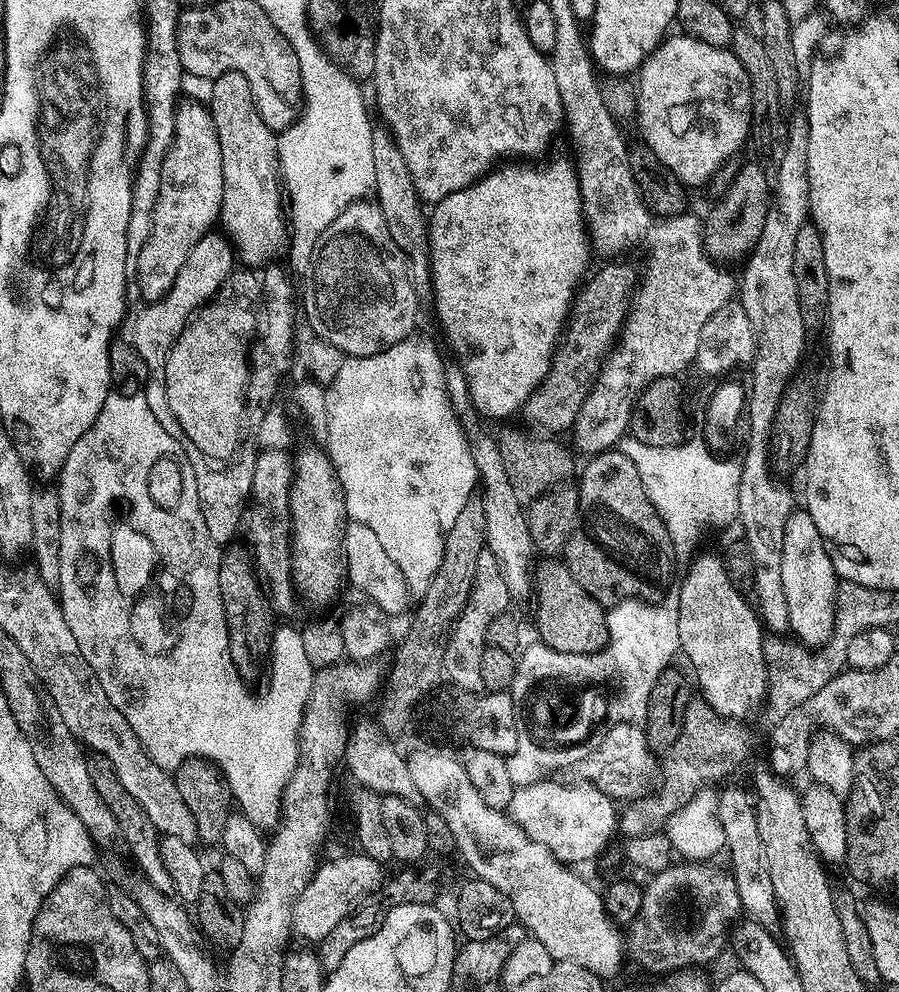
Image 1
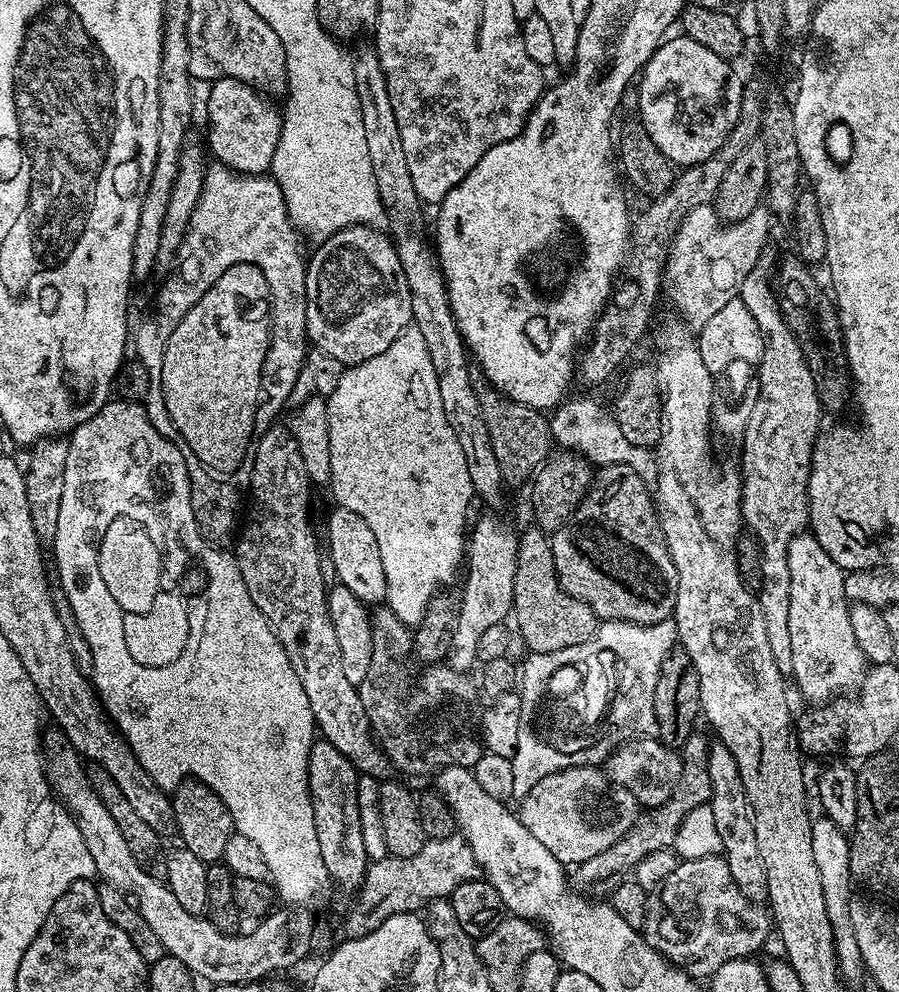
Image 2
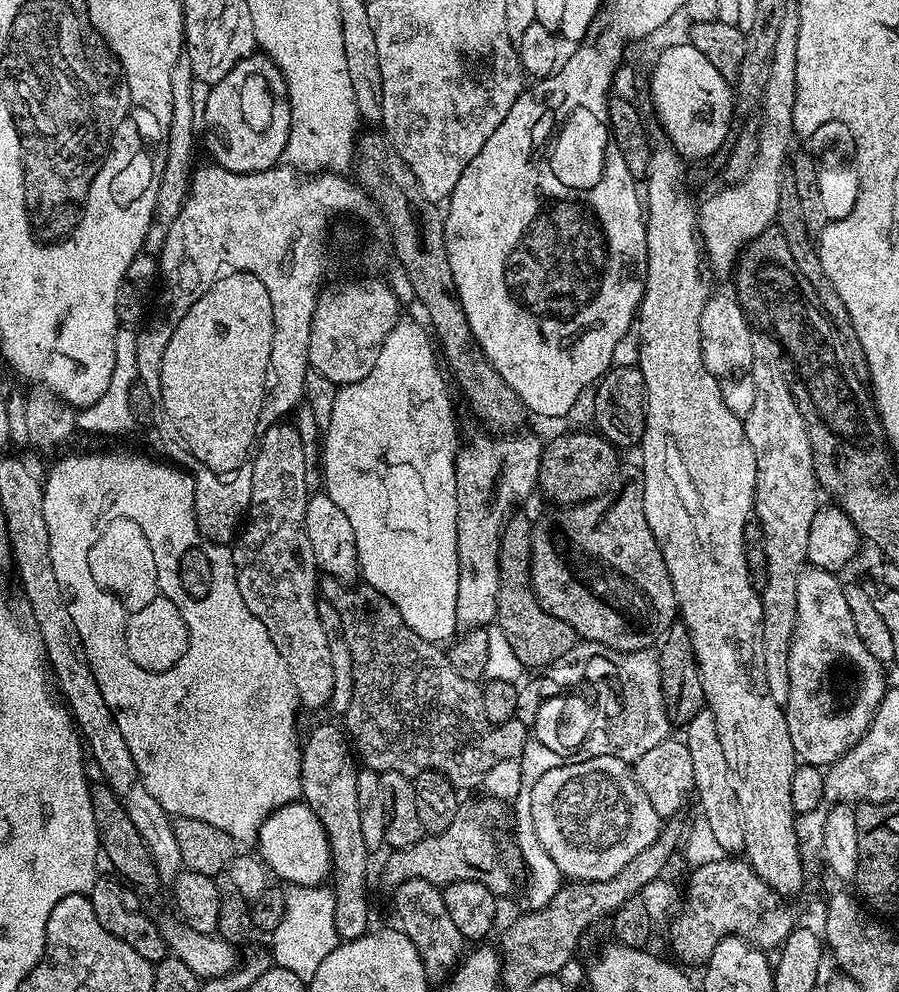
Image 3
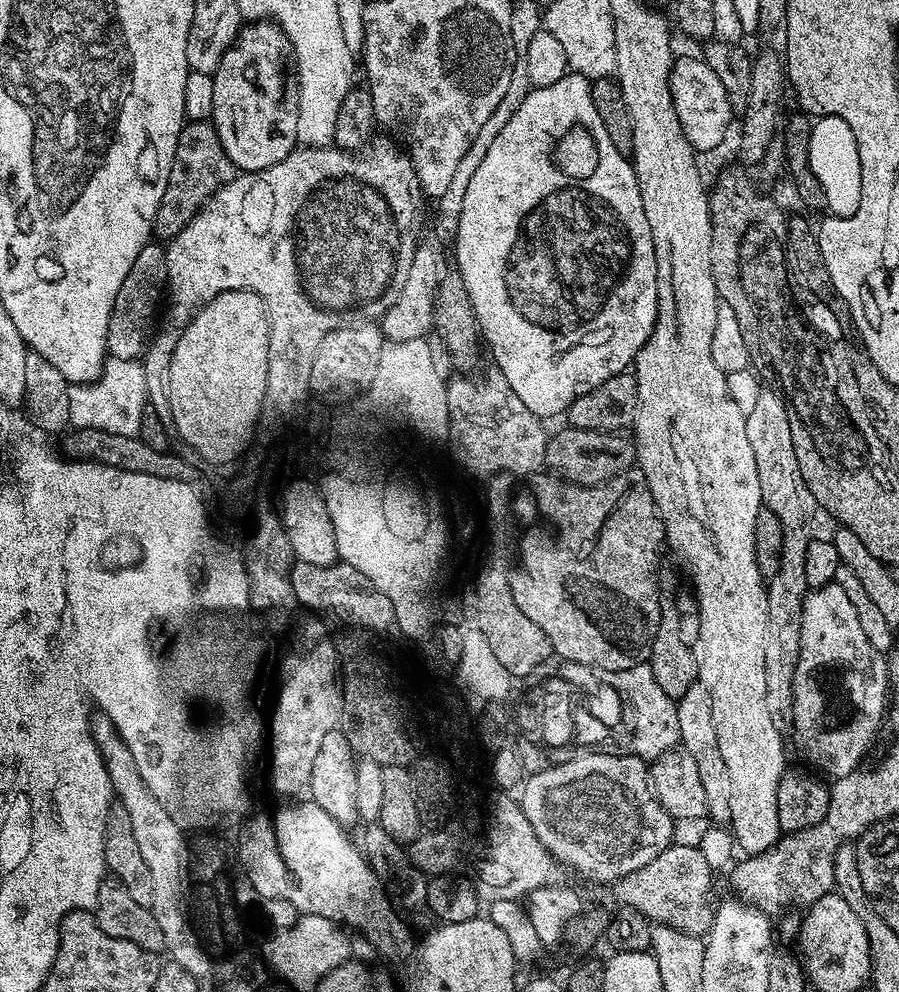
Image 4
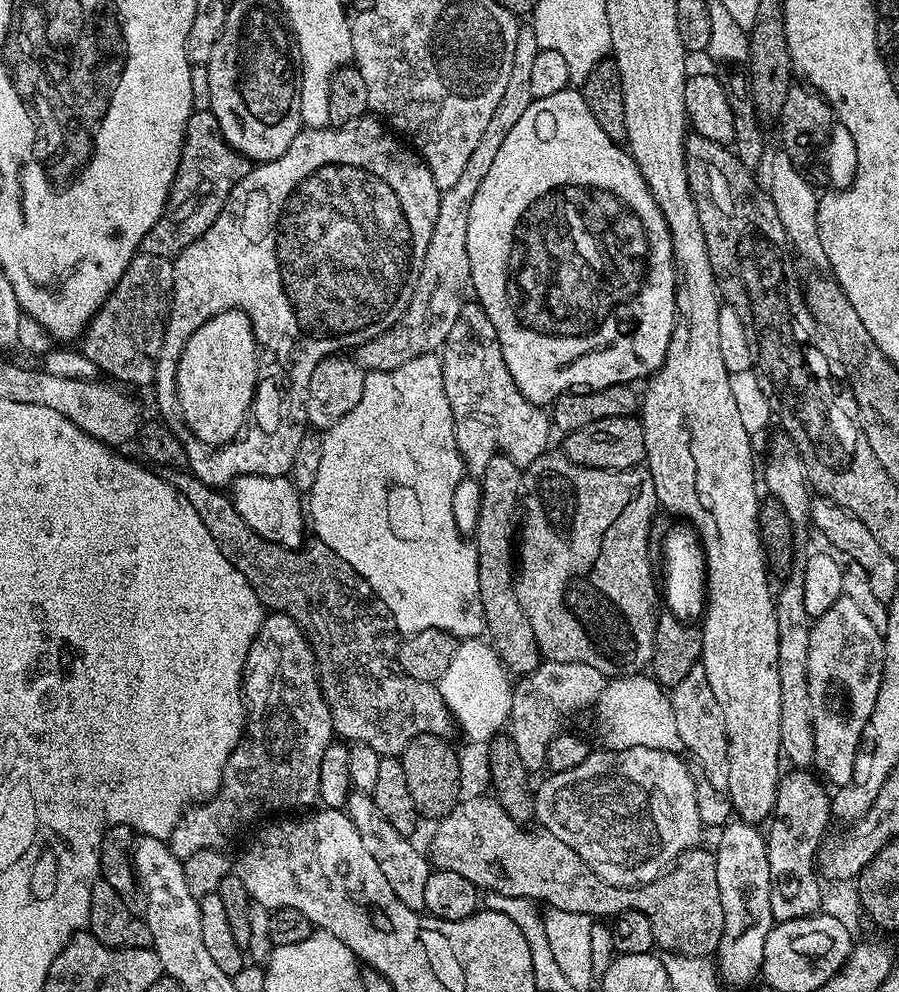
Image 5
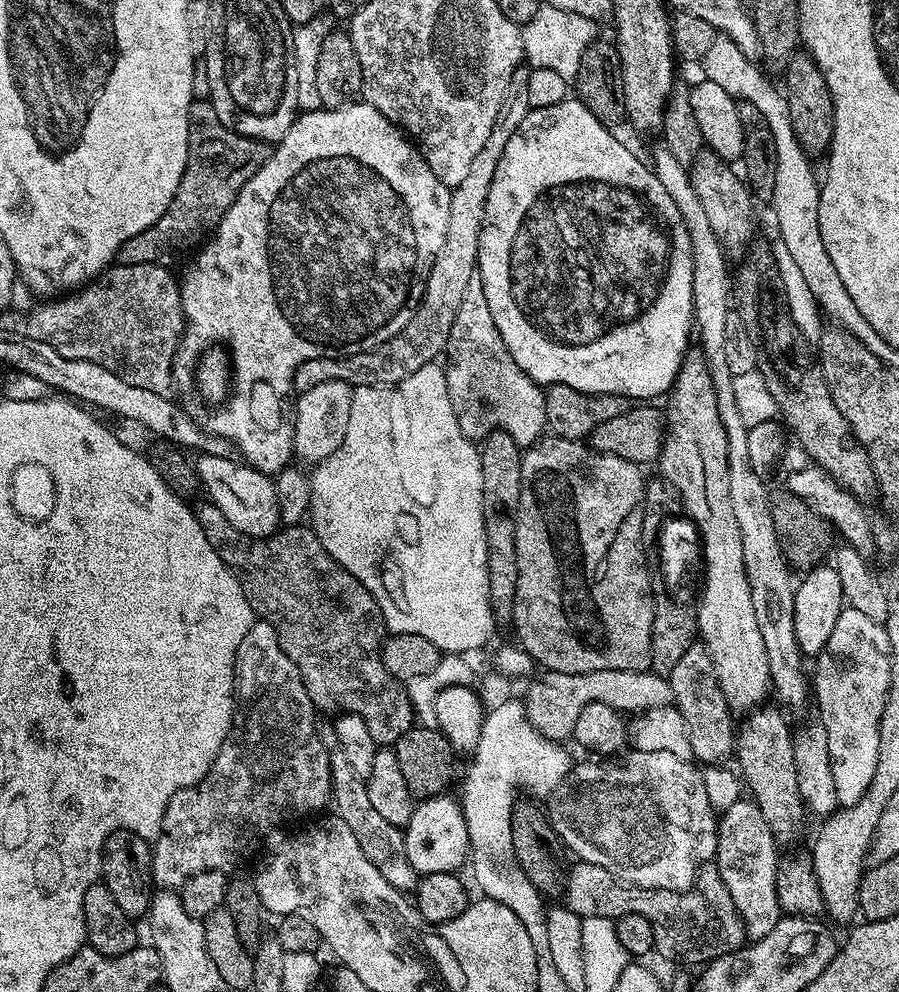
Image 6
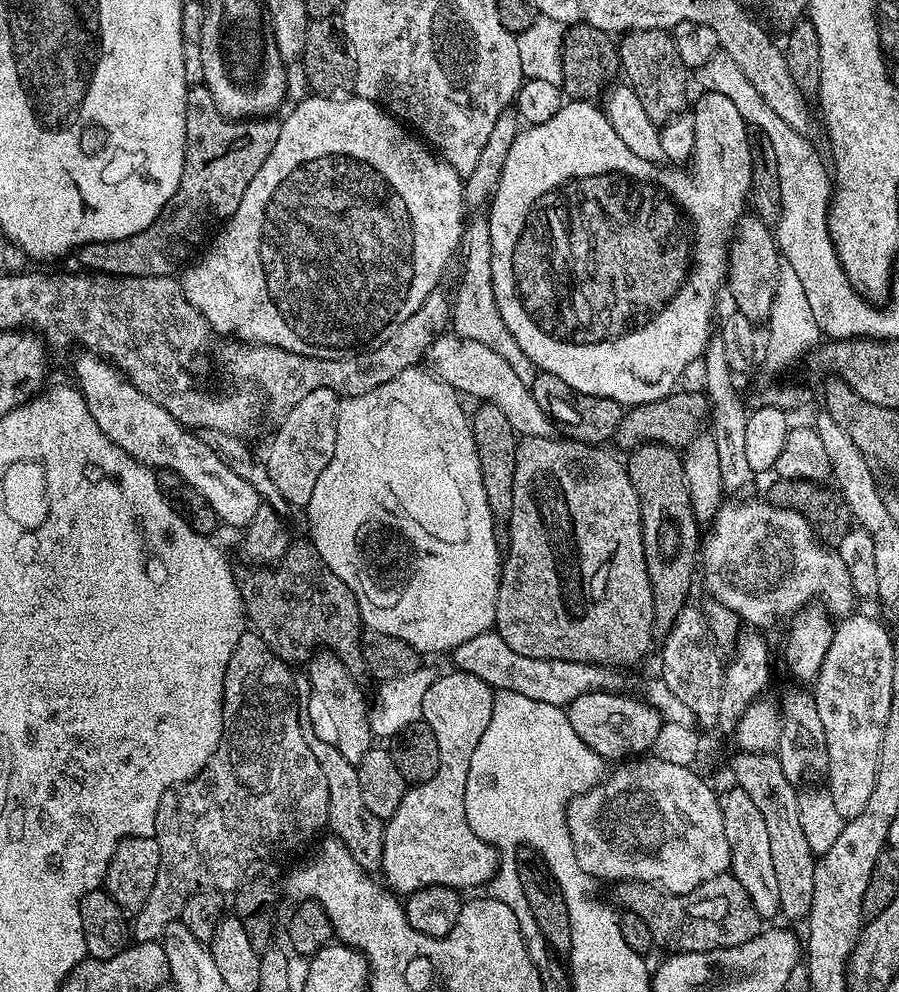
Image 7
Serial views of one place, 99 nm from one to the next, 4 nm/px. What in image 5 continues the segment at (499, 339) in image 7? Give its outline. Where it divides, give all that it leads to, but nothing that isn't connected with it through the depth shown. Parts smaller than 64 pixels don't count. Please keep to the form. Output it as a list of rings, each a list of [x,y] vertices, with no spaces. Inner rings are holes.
[[[466,302],[450,329],[442,349],[442,382],[446,390],[446,402],[450,402],[450,414],[454,418],[456,449],[469,469],[482,470],[486,462],[495,456],[509,456],[515,464],[527,466],[544,452],[549,451],[548,435],[554,428],[550,416],[541,405],[530,402],[518,390],[510,370],[506,370],[506,358],[502,358],[502,346],[498,342],[498,330],[478,302]]]

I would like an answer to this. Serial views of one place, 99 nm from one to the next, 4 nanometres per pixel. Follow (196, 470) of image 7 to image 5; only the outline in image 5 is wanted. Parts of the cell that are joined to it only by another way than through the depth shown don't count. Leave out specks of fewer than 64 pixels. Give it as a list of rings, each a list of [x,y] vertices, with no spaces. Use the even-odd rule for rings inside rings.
[[[238,476],[230,485],[230,499],[242,522],[268,543],[281,544],[284,548],[299,548],[305,543],[306,512],[302,507],[302,496],[288,476]]]

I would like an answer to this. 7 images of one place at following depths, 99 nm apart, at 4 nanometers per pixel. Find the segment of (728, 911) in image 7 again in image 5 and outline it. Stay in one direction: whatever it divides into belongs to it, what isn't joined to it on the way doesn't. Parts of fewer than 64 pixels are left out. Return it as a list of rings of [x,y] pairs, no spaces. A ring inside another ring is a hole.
[[[491,795],[472,796],[469,800],[461,799],[452,813],[439,821],[435,828],[432,845],[426,848],[431,867],[442,872],[462,874],[462,878],[470,878],[470,882],[485,893],[524,897],[548,908],[573,911],[574,914],[588,915],[591,918],[598,916],[615,918],[621,916],[623,912],[638,910],[650,918],[654,926],[654,938],[661,949],[665,948],[663,950],[665,953],[708,958],[717,951],[724,929],[722,894],[718,894],[715,851],[708,849],[707,852],[704,846],[685,850],[675,867],[663,878],[635,888],[620,888],[601,878],[582,857],[574,854],[574,850],[570,850],[570,846],[566,846],[566,842],[554,838],[554,834],[543,830],[536,830],[536,833],[528,832],[532,830],[514,822],[514,818],[510,818],[510,814],[502,810],[500,803]]]

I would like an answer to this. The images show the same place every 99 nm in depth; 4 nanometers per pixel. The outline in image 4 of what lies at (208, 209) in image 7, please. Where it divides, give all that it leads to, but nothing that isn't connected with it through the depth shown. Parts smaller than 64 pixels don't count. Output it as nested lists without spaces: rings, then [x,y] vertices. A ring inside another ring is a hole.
[[[188,120],[178,134],[178,146],[174,150],[174,162],[170,166],[170,178],[166,178],[166,190],[156,211],[154,232],[161,241],[175,238],[180,231],[204,207],[209,198],[222,186],[226,186],[238,174],[234,162],[222,150],[216,128],[208,120]]]

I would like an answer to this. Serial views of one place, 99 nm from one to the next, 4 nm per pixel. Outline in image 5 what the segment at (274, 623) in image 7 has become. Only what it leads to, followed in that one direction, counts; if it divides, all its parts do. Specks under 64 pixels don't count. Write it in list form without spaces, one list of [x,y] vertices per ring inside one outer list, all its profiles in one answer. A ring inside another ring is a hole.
[[[165,468],[162,475],[187,498],[194,510],[198,510],[198,518],[202,518],[202,526],[210,530],[210,538],[218,542],[218,550],[222,550],[222,554],[226,554],[226,558],[243,574],[246,582],[250,582],[252,595],[260,599],[265,609],[283,609],[306,630],[312,642],[312,653],[316,655],[320,692],[327,700],[332,715],[332,731],[341,741],[370,746],[370,750],[380,757],[399,757],[404,747],[418,734],[433,732],[436,736],[445,735],[444,723],[450,719],[450,711],[444,704],[440,689],[431,680],[410,678],[398,670],[394,659],[398,644],[395,639],[392,641],[388,637],[398,632],[394,618],[386,602],[376,597],[372,587],[358,574],[358,570],[354,570],[354,566],[350,566],[350,562],[342,562],[334,550],[315,538],[309,539],[299,548],[270,544],[242,522],[231,499],[223,491],[202,483],[187,470]]]

